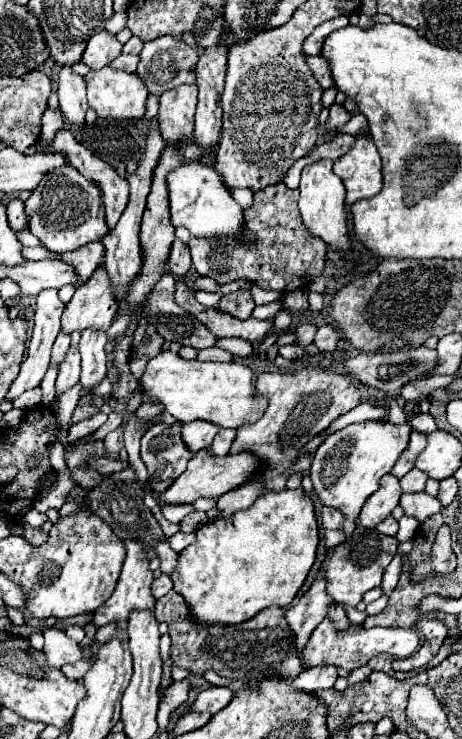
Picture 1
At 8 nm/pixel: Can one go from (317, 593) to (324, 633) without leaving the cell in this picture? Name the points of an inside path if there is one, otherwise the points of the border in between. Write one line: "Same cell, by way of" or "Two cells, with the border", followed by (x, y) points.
Two cells, with the border (300, 651), (307, 644), (309, 636), (313, 634), (313, 630), (326, 617)

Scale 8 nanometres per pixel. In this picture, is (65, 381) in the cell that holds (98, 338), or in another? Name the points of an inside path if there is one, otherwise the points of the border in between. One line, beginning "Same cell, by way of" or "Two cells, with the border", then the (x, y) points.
Two cells, with the border (78, 348), (81, 357), (81, 373), (79, 383)

